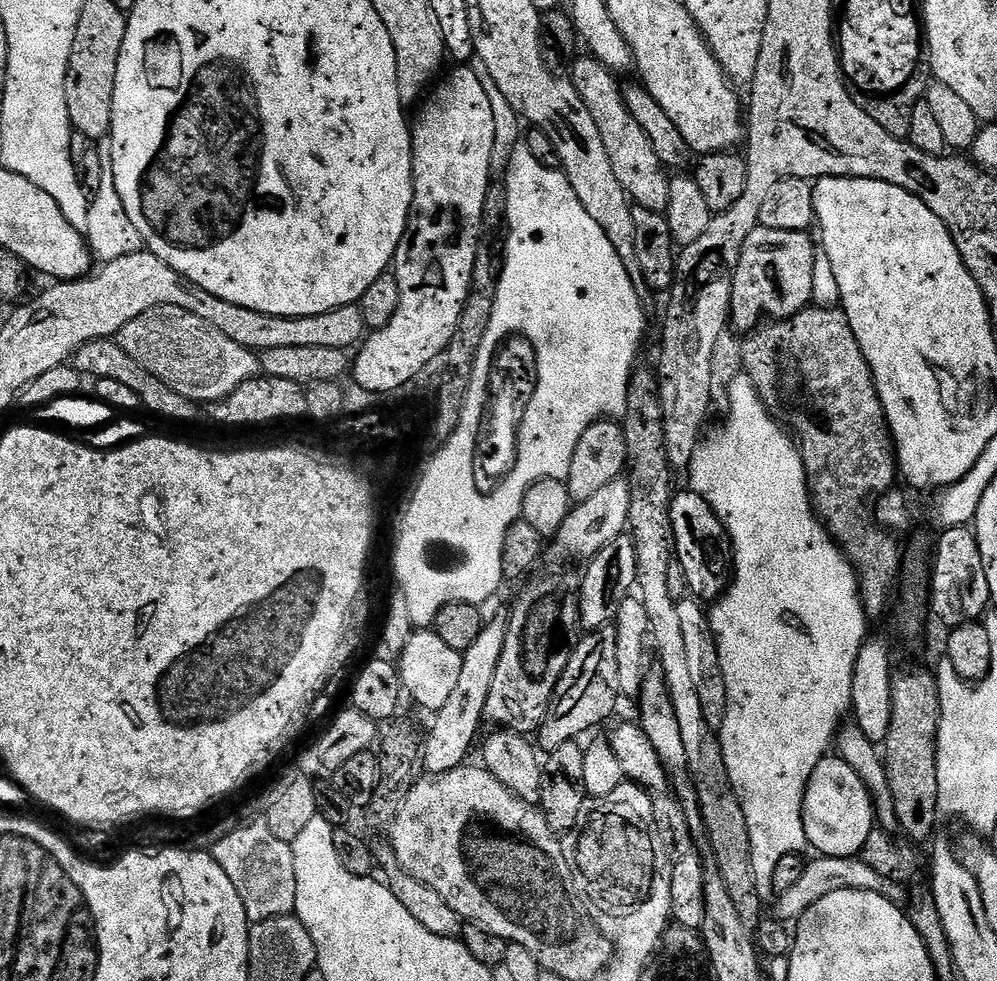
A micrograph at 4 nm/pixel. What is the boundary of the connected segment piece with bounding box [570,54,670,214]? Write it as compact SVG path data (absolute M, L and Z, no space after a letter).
M591 54L582 56L571 65L570 79L582 102L586 102L586 110L590 110L590 118L594 118L598 134L602 134L602 146L606 146L606 154L610 154L610 166L614 166L614 175L618 182L622 182L622 190L633 205L661 214L667 213L670 176L660 163L658 154L654 154L654 146L650 138L646 138L646 130L642 130L642 126L634 122L634 114L630 114L624 104L622 86L616 82L614 73Z

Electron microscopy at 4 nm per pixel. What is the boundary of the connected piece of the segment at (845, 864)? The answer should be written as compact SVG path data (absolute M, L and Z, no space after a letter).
M817 855L816 860L809 859L802 870L802 878L790 886L790 890L779 893L775 897L776 912L775 919L781 922L799 921L800 917L814 906L814 902L822 902L826 894L834 894L834 890L870 890L874 894L882 894L890 902L904 906L909 903L910 892L905 885L900 884L897 880L882 878L882 874L877 874L870 866L866 866L860 856L847 856L846 858L834 858L833 856Z

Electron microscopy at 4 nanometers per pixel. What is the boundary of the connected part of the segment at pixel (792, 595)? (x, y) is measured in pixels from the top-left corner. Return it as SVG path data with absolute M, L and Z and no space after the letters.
M737 374L732 380L732 385L728 388L728 417L724 420L724 425L721 428L716 428L712 433L709 431L706 438L701 439L696 445L696 449L692 454L692 460L688 463L686 475L690 483L691 491L697 492L702 498L706 498L708 505L714 510L714 514L722 522L722 526L728 532L728 538L732 541L732 558L730 561L731 571L734 573L732 583L728 585L728 591L715 601L710 608L710 623L712 626L712 633L716 635L716 645L718 646L718 658L720 659L720 669L722 670L722 678L726 682L726 714L722 726L718 730L720 738L720 745L722 746L722 754L726 758L726 770L730 774L730 782L732 789L738 794L738 802L742 806L742 814L746 814L746 826L750 830L750 850L752 851L752 869L756 871L757 877L771 878L774 874L774 866L778 866L778 862L782 862L782 858L793 855L794 848L792 848L792 808L799 809L804 802L804 791L810 782L810 774L814 770L814 766L818 766L818 762L829 755L830 749L833 747L837 731L841 724L845 723L846 717L852 712L852 683L854 682L854 666L858 662L858 654L866 643L866 637L869 635L868 623L870 617L864 611L864 603L860 601L860 580L856 577L856 571L852 569L852 563L845 556L843 550L840 549L839 544L832 539L827 528L820 523L819 516L812 510L812 498L808 495L808 479L804 470L804 463L800 457L800 450L796 446L795 439L777 421L772 419L772 415L766 410L766 406L760 400L760 396L754 390L754 386L750 382L750 378L743 374Z

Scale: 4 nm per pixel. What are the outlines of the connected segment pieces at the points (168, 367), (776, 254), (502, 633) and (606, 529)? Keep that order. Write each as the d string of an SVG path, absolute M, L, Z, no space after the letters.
M158 306L154 310L146 310L138 314L138 318L126 322L124 329L118 333L118 343L122 351L130 354L134 362L138 362L138 366L154 374L154 378L166 382L170 390L182 394L193 402L201 402L200 400L215 402L226 398L234 390L238 390L242 382L251 380L260 372L257 353L238 346L238 342L230 342L226 334L214 330L214 326L202 322L202 318L190 314L190 310L182 310L178 306Z
M759 226L750 230L750 238L746 238L742 254L734 266L733 272L736 273L731 273L730 276L732 282L730 324L733 329L736 327L740 334L747 334L757 326L763 325L766 318L769 321L786 320L812 304L812 257L817 255L818 244L810 237L808 232L798 230L770 230Z
M496 616L485 623L477 640L470 650L462 653L462 671L458 673L457 685L449 700L434 714L433 724L428 732L426 742L422 744L422 766L429 775L448 773L461 767L485 719L486 701L493 686L494 674L498 671L498 662L502 658L502 646L506 646L508 616Z
M621 478L602 486L586 502L576 504L572 513L562 522L554 539L550 544L553 552L560 560L581 560L587 562L597 556L614 538L628 532L628 518L630 516L630 486L627 479Z

